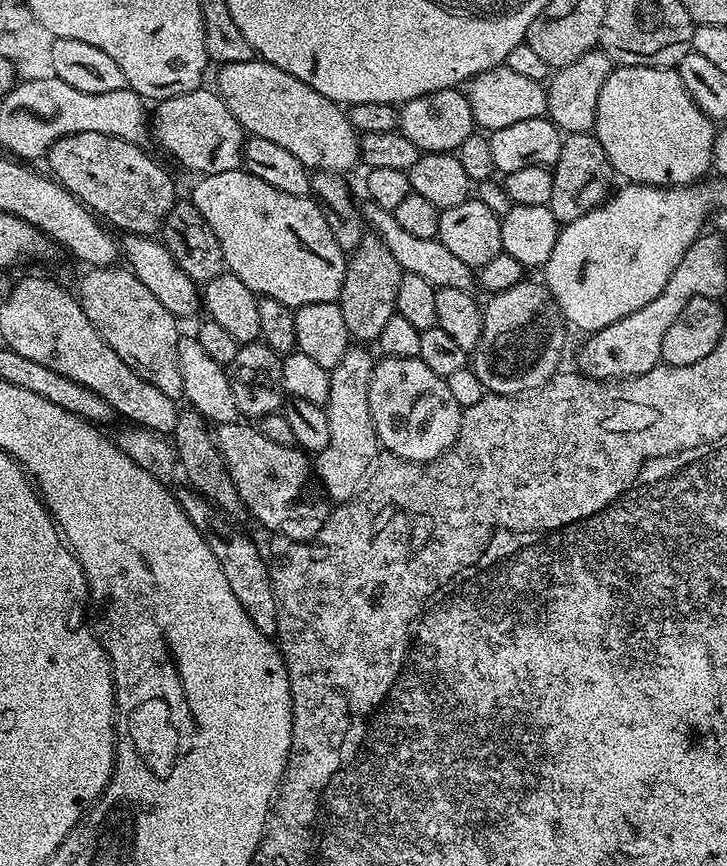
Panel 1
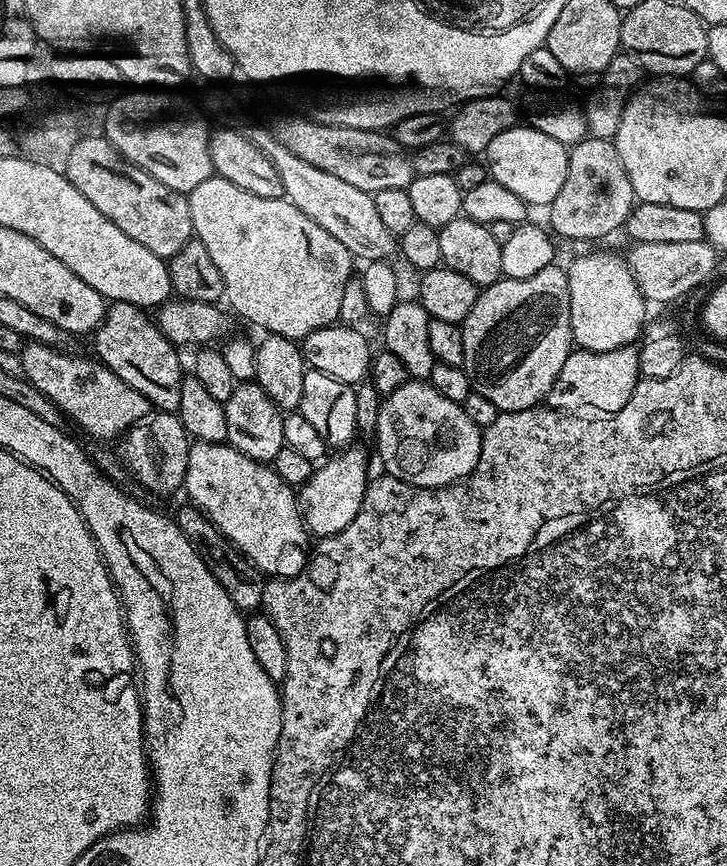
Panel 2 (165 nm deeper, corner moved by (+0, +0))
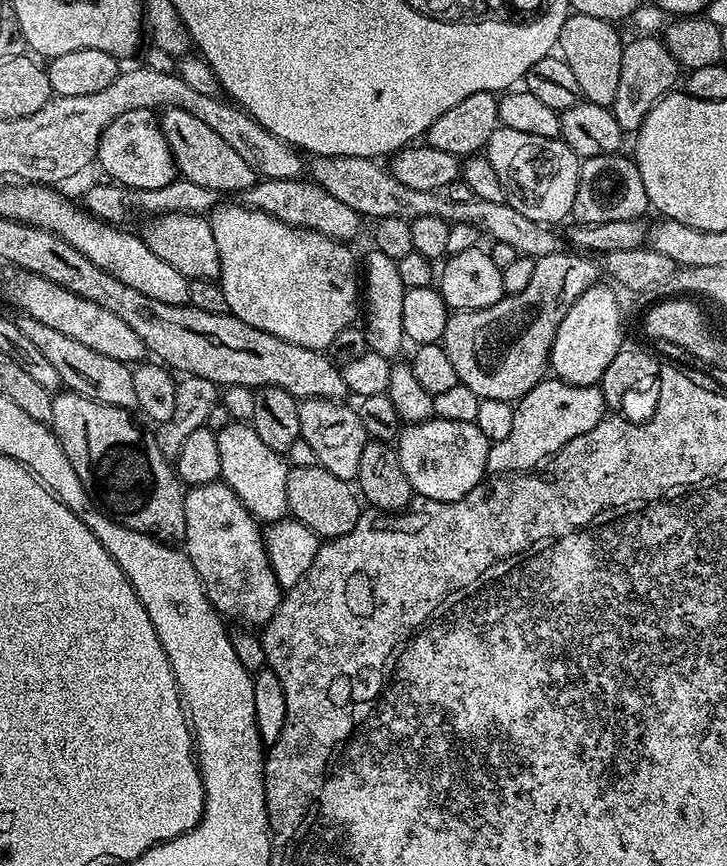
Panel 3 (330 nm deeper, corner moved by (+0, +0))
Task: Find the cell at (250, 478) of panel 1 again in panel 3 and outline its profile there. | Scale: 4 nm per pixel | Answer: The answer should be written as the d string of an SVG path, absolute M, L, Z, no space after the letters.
M223 482L189 487L184 493L184 509L186 510L186 534L182 541L182 548L187 552L194 570L198 570L198 578L217 612L229 621L237 620L240 623L237 625L240 626L268 624L274 610L278 610L282 589L280 583L274 578L274 570L264 549L261 521L252 516L250 510L246 510L238 494L234 494L234 490L230 490Z

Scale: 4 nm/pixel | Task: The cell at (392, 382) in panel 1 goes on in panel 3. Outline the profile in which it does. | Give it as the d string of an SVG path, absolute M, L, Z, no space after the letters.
M433 418L423 420L420 424L409 424L401 427L400 435L394 444L402 470L406 470L406 478L410 478L410 486L417 497L425 500L440 500L454 502L460 500L474 486L478 486L485 479L488 472L488 449L490 441L482 434L478 425L470 422L454 422Z

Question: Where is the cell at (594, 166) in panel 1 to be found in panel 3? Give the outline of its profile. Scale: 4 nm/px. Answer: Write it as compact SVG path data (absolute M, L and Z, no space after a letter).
M611 152L610 154L602 154L601 156L586 156L581 159L580 162L580 173L578 174L578 194L574 194L574 206L572 207L572 215L571 219L578 224L597 224L598 222L622 222L623 220L638 220L641 219L645 214L644 211L649 211L650 205L648 199L646 198L646 186L642 186L642 174L638 174L638 166L636 165L635 159L629 158L628 160L624 157L624 154L617 154L615 152Z

